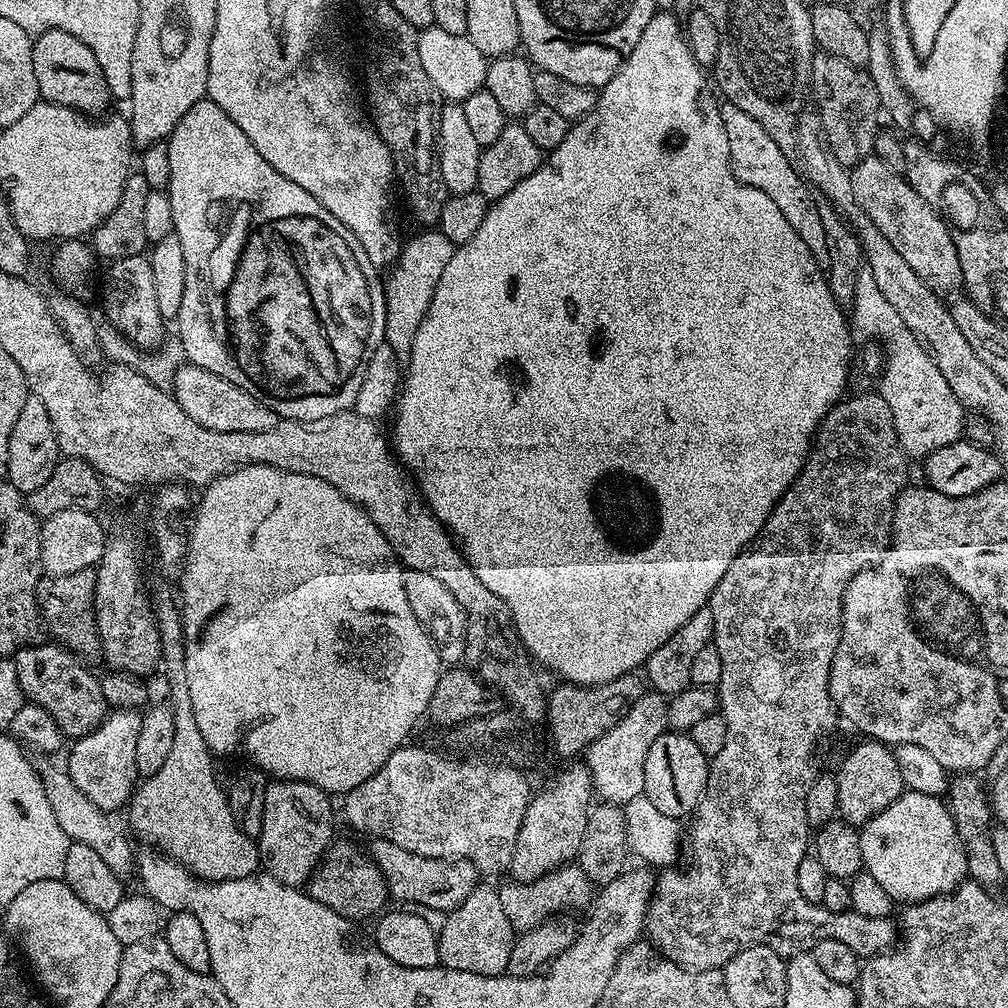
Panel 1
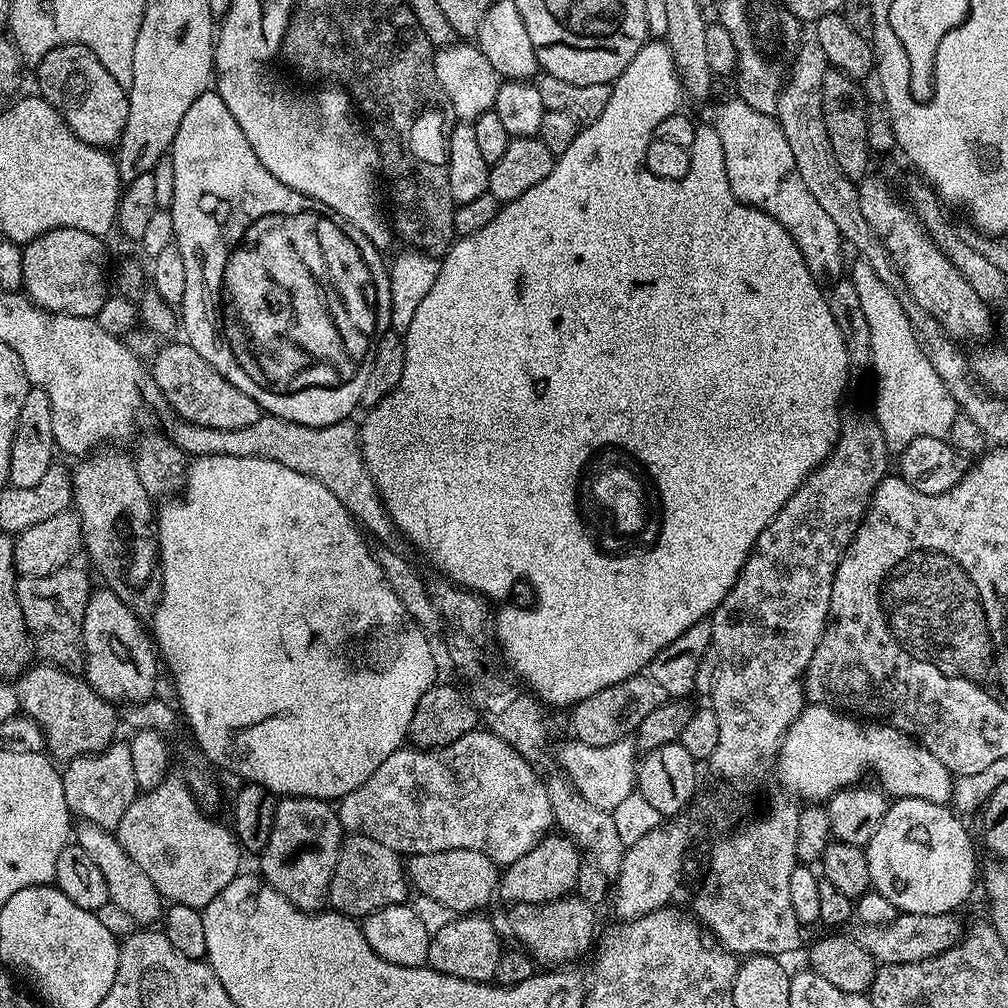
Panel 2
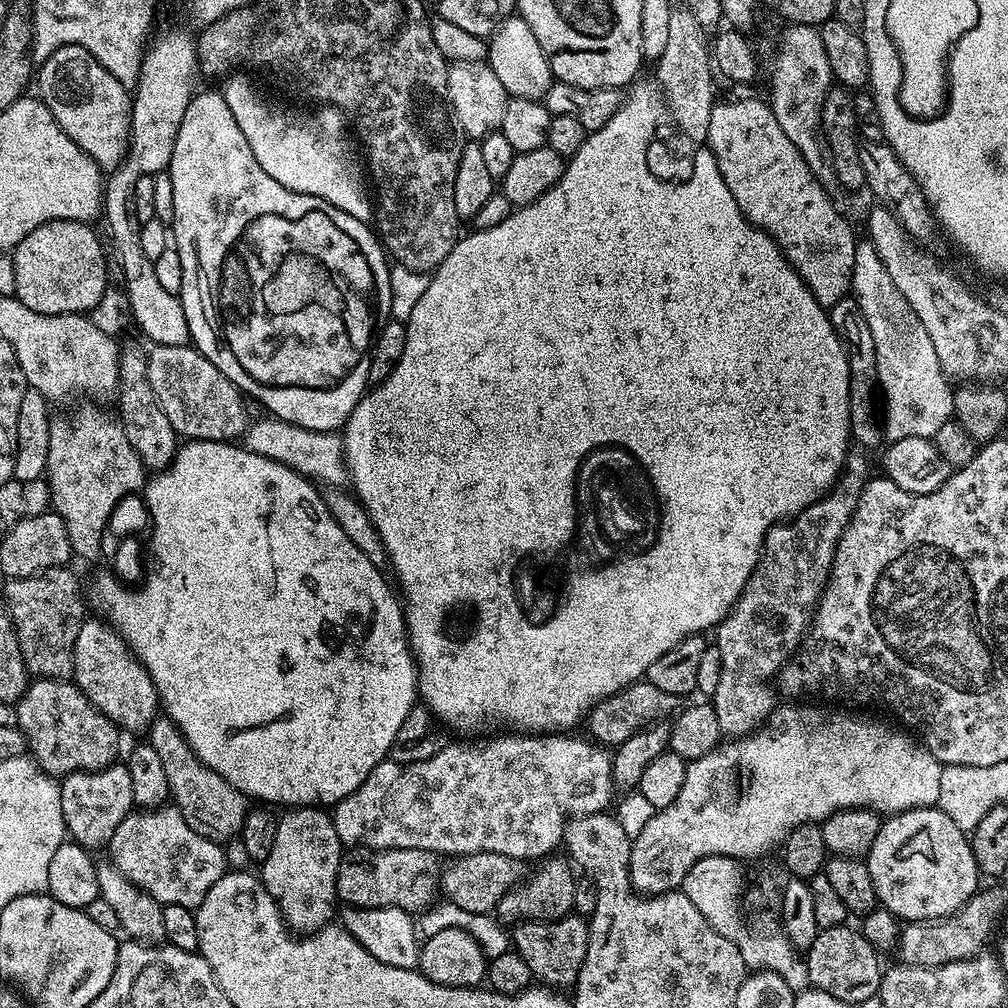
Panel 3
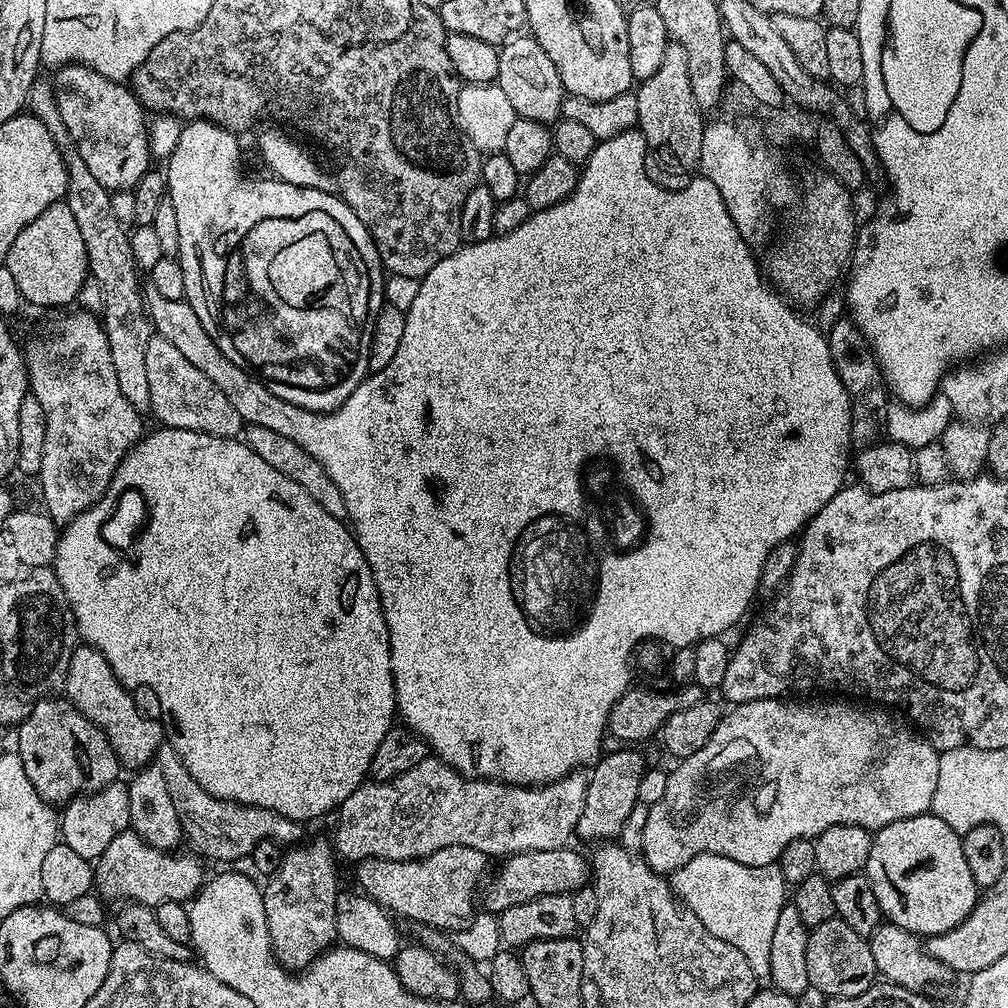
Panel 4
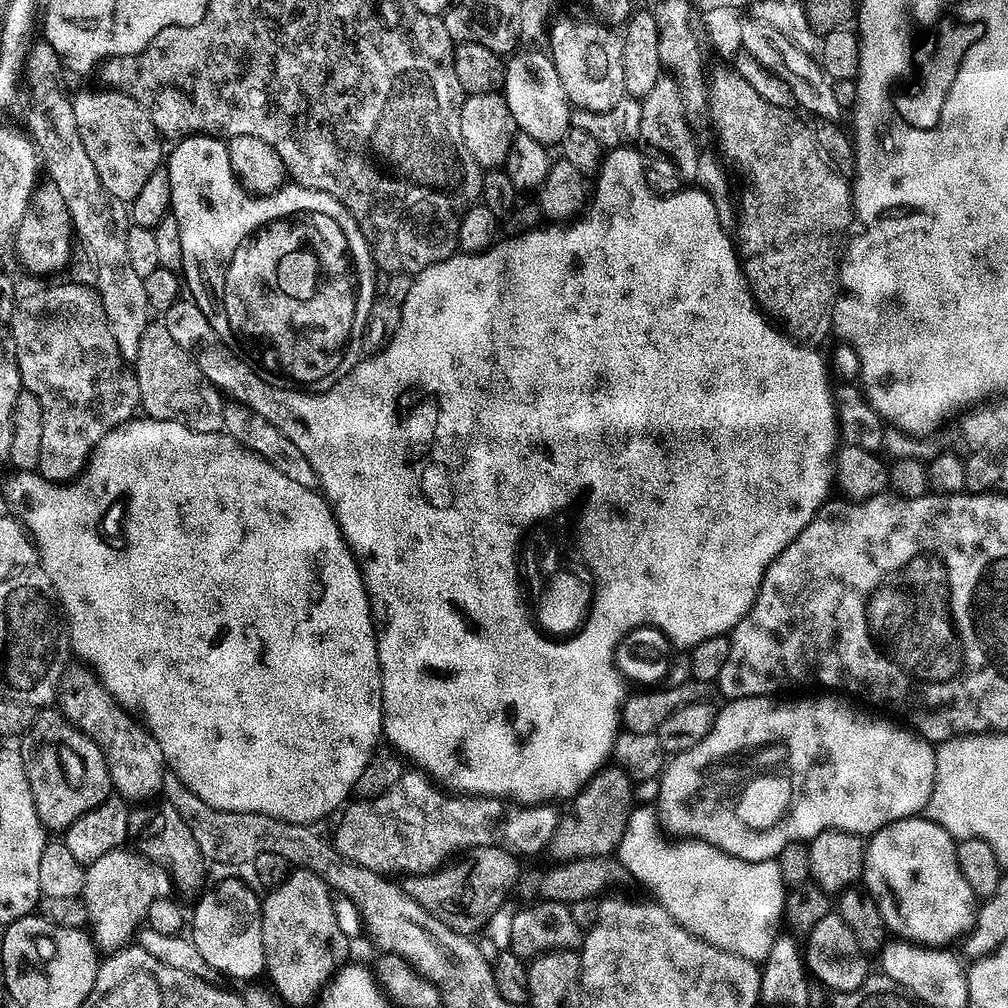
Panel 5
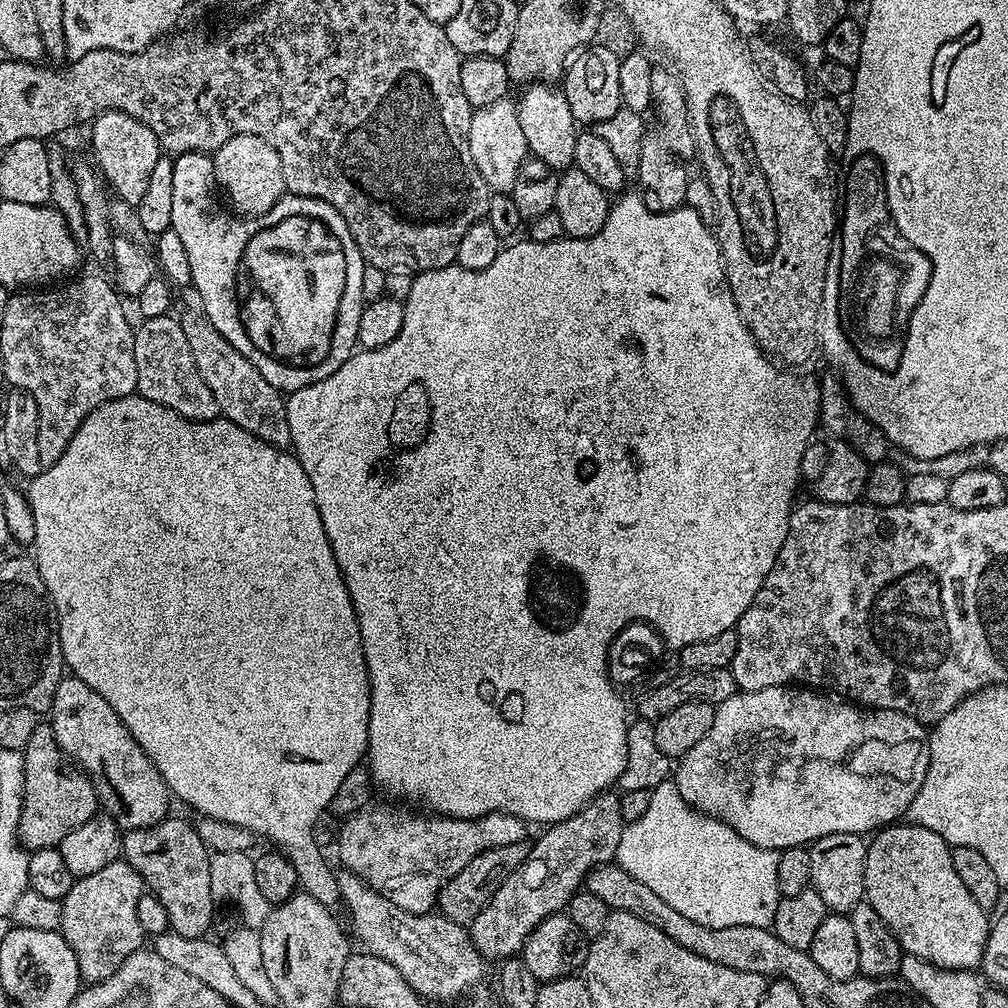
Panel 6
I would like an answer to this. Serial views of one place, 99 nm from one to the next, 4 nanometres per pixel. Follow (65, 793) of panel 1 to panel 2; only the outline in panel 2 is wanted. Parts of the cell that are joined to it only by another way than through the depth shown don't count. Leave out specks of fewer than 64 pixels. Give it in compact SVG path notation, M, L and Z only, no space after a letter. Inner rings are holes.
M80 822L74 828L74 843L82 846L82 850L86 850L90 858L94 858L98 870L102 870L102 878L106 878L106 890L111 904L130 914L137 926L152 926L155 925L152 924L155 920L157 923L161 919L166 904L160 891L156 889L154 882L150 882L150 877L142 868L130 858L130 854L126 854L126 850L118 842L115 831Z

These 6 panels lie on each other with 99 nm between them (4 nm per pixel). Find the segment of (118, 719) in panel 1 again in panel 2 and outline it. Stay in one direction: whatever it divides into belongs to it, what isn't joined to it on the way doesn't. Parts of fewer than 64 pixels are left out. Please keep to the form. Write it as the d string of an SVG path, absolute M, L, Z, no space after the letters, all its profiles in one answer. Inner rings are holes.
M113 742L106 750L67 761L62 775L62 790L66 794L68 811L77 821L85 824L114 830L118 822L122 822L122 814L130 810L130 802L134 802L138 795L127 742Z

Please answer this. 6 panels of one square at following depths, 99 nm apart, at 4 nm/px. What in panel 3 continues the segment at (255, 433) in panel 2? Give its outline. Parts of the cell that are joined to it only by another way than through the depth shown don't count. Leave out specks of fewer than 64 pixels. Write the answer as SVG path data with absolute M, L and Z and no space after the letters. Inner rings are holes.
M267 418L268 420L260 420L249 423L243 437L243 447L250 449L254 454L262 454L266 458L270 458L279 464L285 464L287 468L294 469L305 478L311 478L316 482L324 484L343 485L349 479L348 470L344 463L344 442L336 432L315 432L314 430L306 430L300 428L297 424L291 424L285 420L275 418Z

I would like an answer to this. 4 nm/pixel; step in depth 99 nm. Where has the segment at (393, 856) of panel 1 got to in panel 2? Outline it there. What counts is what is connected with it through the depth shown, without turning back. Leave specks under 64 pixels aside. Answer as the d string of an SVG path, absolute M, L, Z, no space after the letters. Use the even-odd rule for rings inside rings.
M446 850L427 852L407 857L406 871L413 889L416 888L428 900L449 908L452 914L476 914L497 895L501 869L488 855L478 850Z

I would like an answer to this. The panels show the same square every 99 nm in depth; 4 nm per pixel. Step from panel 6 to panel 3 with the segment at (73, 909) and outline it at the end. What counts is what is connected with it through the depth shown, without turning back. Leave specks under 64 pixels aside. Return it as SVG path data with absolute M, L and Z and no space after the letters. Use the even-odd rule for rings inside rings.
M165 806L159 810L129 812L122 826L114 830L114 838L110 838L106 852L112 855L110 862L122 875L162 906L173 904L196 910L210 886L214 886L226 871L224 852L220 848L223 847L217 841L194 834L175 806Z

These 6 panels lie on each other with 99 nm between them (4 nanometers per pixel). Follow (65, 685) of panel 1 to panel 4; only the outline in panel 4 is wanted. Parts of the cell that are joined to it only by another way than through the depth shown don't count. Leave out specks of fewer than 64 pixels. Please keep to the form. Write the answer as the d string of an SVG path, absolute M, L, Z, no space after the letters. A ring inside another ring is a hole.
M40 698L32 704L30 714L15 729L16 745L14 751L22 758L22 766L26 770L26 778L34 782L34 790L47 804L63 806L76 796L88 796L91 792L102 790L106 786L117 783L121 779L122 765L114 754L106 734L90 722L66 698Z

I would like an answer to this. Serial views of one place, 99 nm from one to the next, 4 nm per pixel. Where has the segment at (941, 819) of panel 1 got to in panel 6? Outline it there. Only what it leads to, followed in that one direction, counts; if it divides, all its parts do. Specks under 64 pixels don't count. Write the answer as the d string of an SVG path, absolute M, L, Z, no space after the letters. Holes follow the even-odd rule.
M907 822L885 827L872 838L864 875L866 903L878 910L878 918L886 922L901 949L934 966L979 969L988 941L990 916L970 898L970 890L958 878L950 845L934 830Z

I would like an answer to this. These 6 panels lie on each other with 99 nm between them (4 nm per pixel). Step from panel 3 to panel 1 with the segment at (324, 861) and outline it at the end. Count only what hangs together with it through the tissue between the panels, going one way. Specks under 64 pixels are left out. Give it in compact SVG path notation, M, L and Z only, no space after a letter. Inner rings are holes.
M273 779L266 790L266 807L262 809L262 830L258 847L267 875L291 888L307 885L320 860L333 843L329 793L304 780Z

